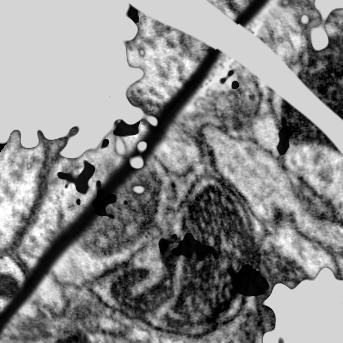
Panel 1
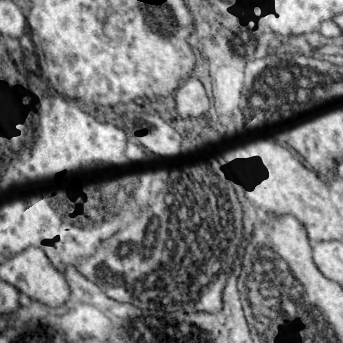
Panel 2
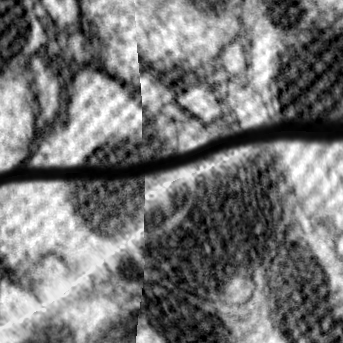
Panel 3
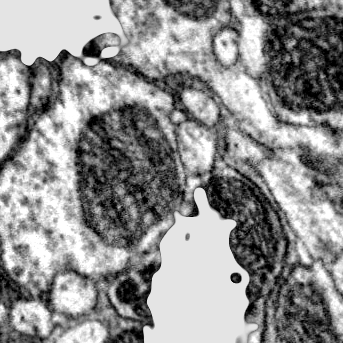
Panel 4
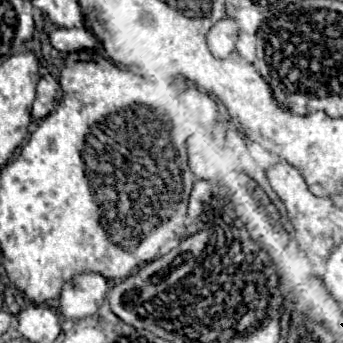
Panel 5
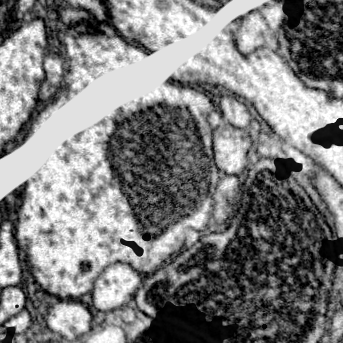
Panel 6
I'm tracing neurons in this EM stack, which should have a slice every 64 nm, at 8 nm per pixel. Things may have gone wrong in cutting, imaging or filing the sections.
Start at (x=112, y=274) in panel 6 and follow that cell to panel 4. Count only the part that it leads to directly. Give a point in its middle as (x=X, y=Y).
(x=70, y=294)

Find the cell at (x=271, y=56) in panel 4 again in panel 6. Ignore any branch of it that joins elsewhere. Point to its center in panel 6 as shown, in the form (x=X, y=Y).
(x=340, y=47)

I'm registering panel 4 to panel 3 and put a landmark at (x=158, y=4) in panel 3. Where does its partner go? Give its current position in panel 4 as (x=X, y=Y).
(x=148, y=14)

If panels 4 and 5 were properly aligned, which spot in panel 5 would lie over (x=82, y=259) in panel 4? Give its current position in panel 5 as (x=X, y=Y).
(x=86, y=264)

